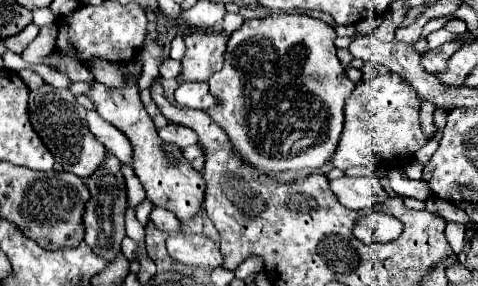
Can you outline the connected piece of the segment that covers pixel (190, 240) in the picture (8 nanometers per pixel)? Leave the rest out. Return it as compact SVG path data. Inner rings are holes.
M174 234L166 240L168 254L184 264L218 268L222 266L222 254L218 246L206 236L192 234Z

